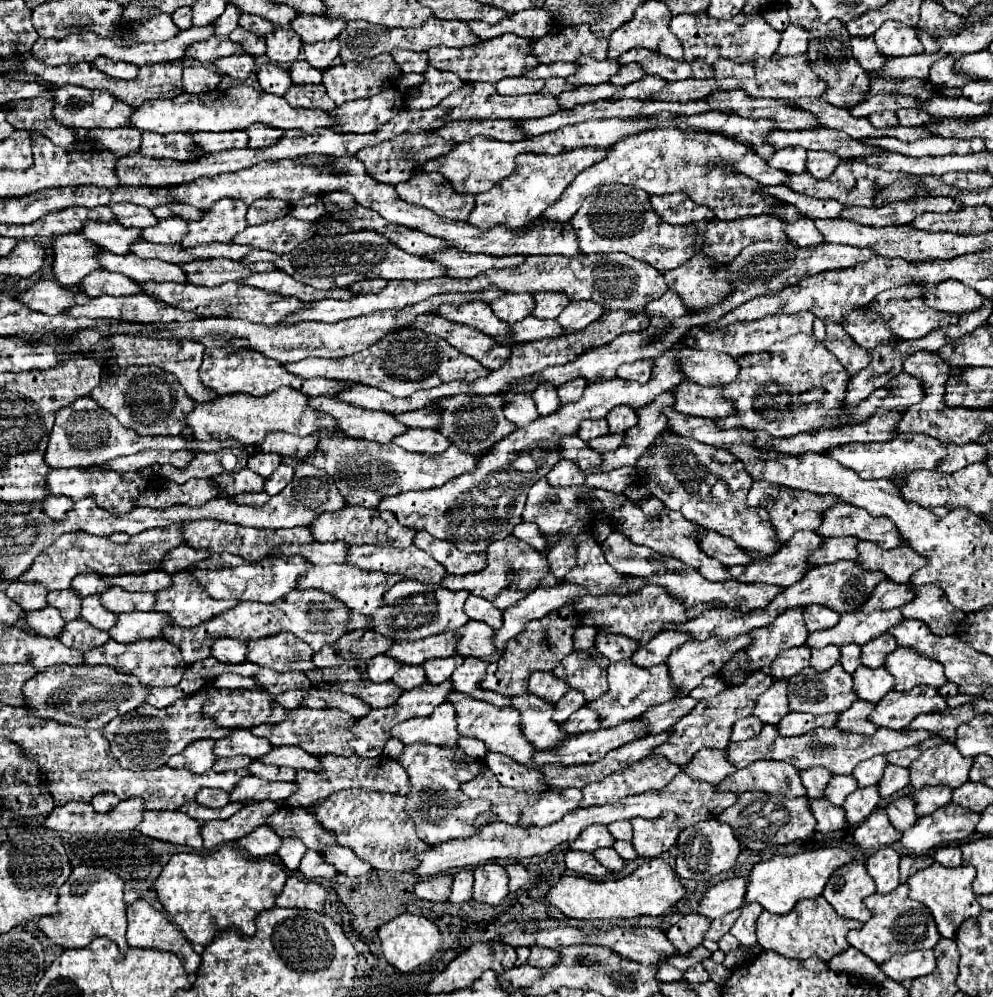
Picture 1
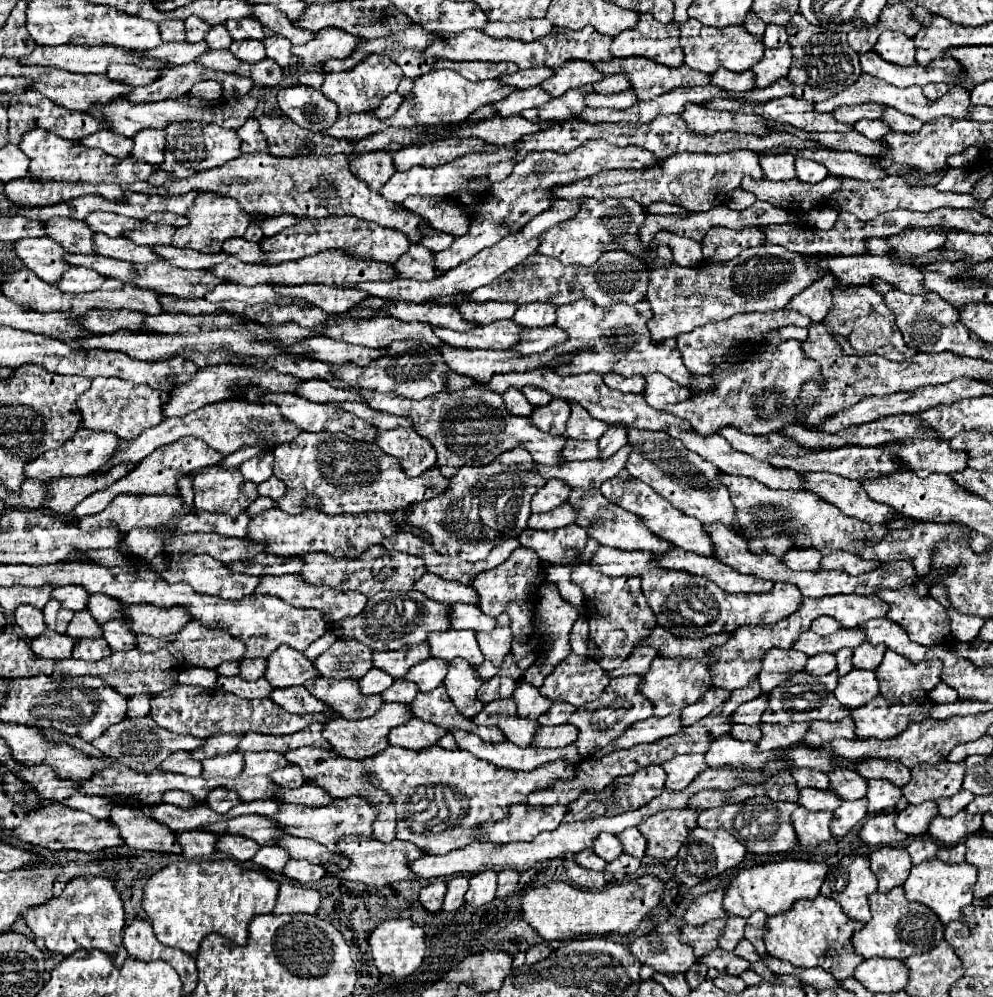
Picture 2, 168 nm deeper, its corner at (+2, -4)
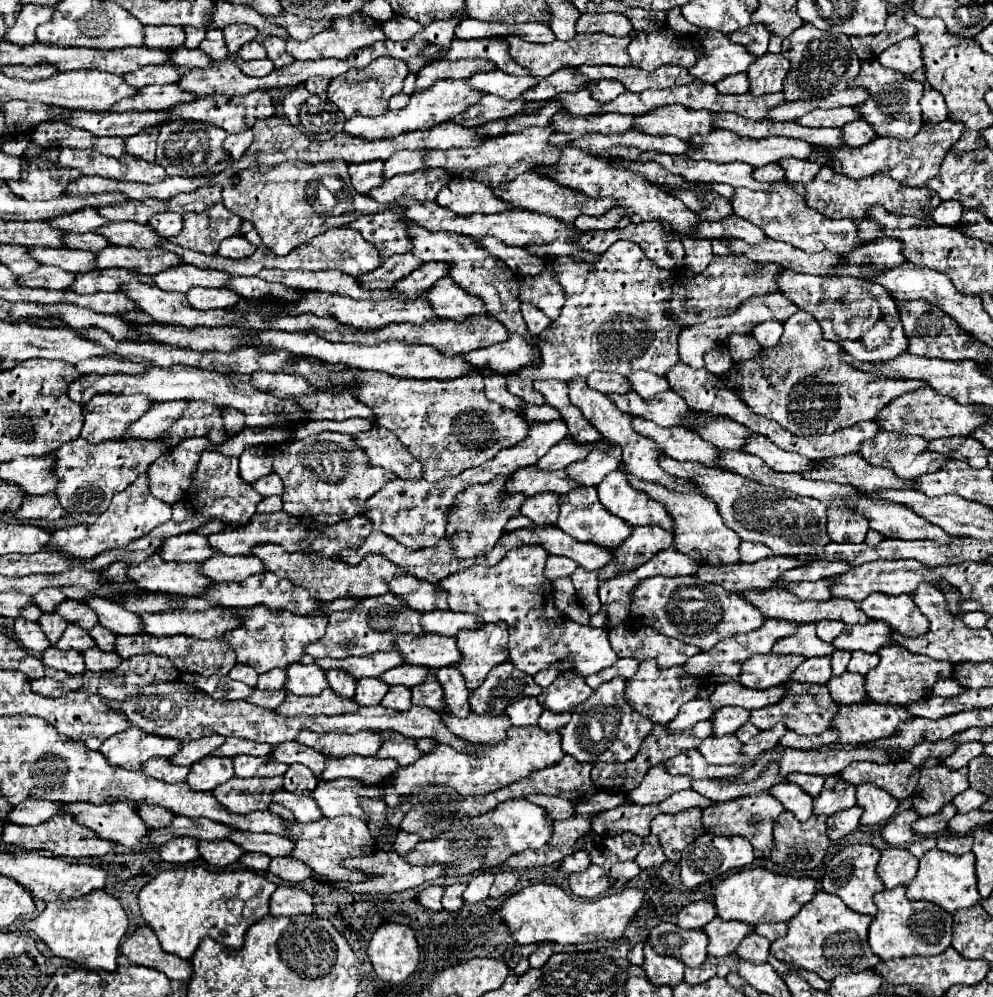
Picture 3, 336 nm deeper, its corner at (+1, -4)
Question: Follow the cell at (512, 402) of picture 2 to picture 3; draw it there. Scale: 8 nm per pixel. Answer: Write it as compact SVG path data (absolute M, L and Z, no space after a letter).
M492 376L484 378L484 392L492 402L498 402L502 408L518 412L522 408L522 400L506 390L506 378L504 376Z

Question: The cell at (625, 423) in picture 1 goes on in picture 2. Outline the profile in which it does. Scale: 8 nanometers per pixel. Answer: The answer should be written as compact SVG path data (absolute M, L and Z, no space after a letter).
M609 426L609 430L599 438L599 460L613 456L625 444L627 444L625 426Z

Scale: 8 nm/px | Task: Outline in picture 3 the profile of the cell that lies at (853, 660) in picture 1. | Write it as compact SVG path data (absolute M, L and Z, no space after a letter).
M834 650L834 654L832 654L832 672L836 676L844 674L848 662L850 662L850 652L846 652L846 650Z

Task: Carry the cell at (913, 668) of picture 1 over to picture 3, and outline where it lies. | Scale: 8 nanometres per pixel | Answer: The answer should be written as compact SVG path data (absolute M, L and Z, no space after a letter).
M892 644L878 650L880 664L872 668L866 674L866 692L870 694L870 700L876 704L910 704L926 698L926 694L932 694L932 686L938 680L952 678L952 662L946 660L934 660L924 658L918 654L910 654L906 648Z

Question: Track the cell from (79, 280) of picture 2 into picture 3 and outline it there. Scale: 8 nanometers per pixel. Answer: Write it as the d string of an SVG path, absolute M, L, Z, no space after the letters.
M40 266L38 270L20 276L18 282L24 286L34 288L46 288L46 290L70 290L74 284L76 274L70 274L66 270L58 270L58 266Z

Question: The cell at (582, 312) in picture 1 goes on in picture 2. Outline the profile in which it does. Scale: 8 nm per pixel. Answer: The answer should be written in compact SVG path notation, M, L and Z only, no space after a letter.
M545 326L537 330L521 330L521 340L517 346L513 346L515 352L521 356L531 356L545 352L551 346L565 342L565 330L557 330L557 326Z

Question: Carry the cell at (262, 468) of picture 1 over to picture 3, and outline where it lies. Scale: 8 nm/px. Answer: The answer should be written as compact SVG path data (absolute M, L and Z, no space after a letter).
M248 446L240 456L240 478L254 484L258 478L272 472L272 456L264 452L264 446Z

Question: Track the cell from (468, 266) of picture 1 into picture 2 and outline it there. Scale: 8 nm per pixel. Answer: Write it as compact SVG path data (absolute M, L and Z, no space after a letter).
M411 246L397 262L393 262L397 278L433 280L437 272L433 268L433 252L425 246Z

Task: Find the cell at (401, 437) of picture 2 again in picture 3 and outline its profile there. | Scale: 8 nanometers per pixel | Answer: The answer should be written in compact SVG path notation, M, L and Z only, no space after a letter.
M374 426L366 432L360 432L354 436L356 444L368 454L370 464L382 466L390 472L394 472L402 480L420 480L422 478L422 462L390 434L390 430L382 426Z

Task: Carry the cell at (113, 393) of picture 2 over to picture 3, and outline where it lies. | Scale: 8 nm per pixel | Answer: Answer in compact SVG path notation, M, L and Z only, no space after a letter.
M96 394L84 406L82 438L88 442L118 440L126 426L138 420L150 408L150 398L142 394Z

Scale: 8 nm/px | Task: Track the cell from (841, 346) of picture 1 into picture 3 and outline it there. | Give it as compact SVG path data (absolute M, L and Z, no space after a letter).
M796 312L786 320L778 346L760 350L748 362L736 364L722 376L722 382L728 390L734 390L754 414L774 418L780 426L798 436L830 434L862 420L874 420L890 400L926 386L922 380L866 374L842 362L840 352L840 344L822 336L822 328L814 316Z

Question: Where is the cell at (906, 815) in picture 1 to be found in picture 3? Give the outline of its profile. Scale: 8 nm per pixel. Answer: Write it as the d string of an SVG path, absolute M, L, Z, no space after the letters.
M946 804L938 814L930 816L918 816L918 822L914 822L916 834L938 834L944 832L948 826L948 820L956 814L956 808L952 804Z

